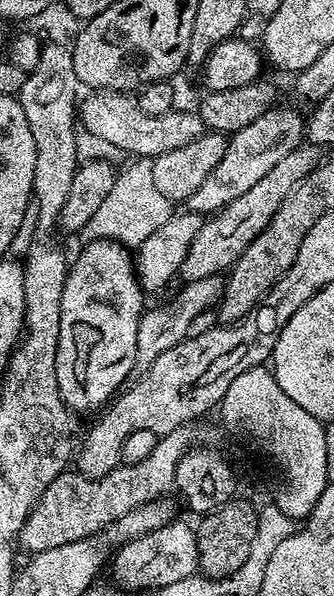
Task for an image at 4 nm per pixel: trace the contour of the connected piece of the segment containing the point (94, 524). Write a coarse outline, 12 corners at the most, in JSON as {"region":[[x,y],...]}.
{"region":[[194,427],[101,478],[64,470],[33,506],[18,547],[89,538],[166,497]]}

